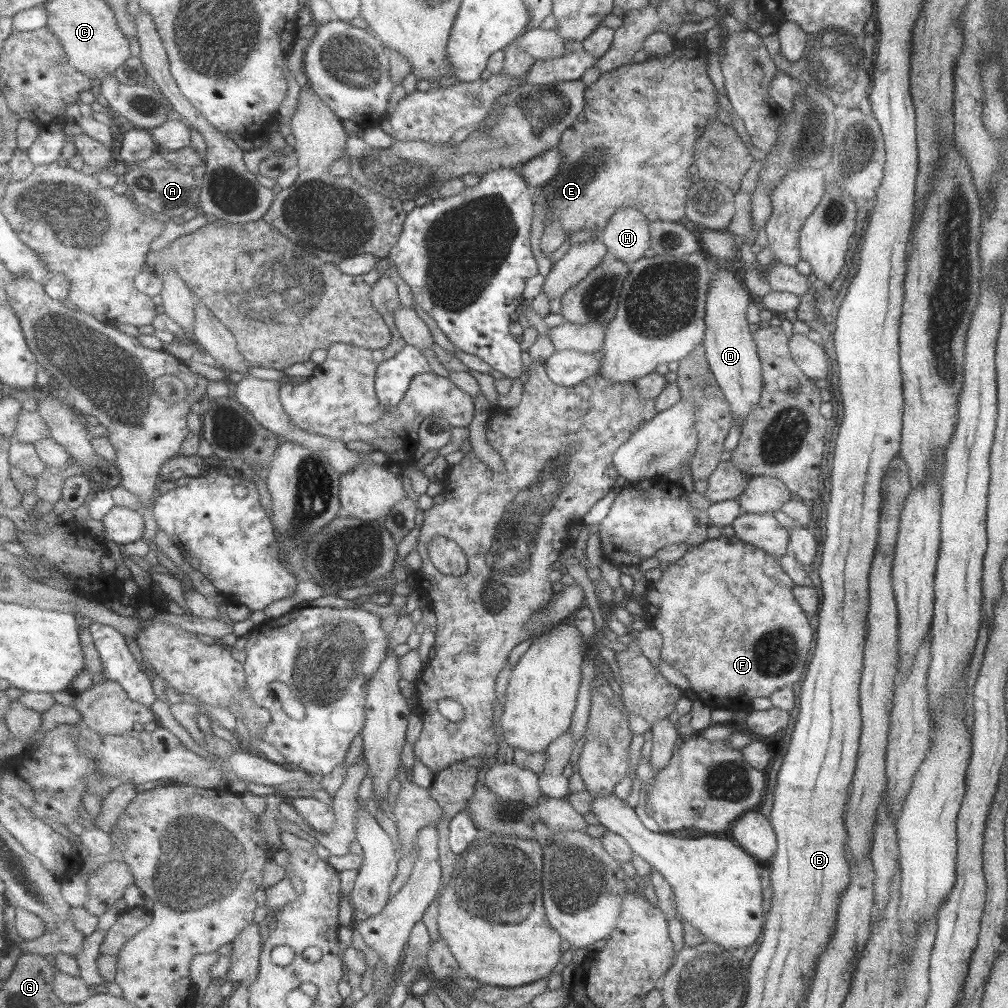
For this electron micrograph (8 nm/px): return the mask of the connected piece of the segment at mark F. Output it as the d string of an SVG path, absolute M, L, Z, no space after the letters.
M720 535L690 547L678 560L669 563L660 579L648 585L645 620L662 636L661 659L686 676L696 698L711 709L742 711L750 707L753 698L769 698L778 689L793 687L806 670L814 630L794 596L794 586L779 557L746 544L736 535Z

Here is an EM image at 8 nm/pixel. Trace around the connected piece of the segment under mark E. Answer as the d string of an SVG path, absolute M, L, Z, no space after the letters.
M683 50L674 54L674 56L664 55L659 58L647 58L644 62L635 62L619 66L607 73L601 73L598 80L586 87L586 108L583 110L586 117L586 123L578 123L571 126L562 138L559 151L564 157L564 166L560 172L548 183L545 184L545 196L551 202L551 213L547 216L547 224L550 225L557 218L563 222L566 232L572 236L575 232L581 230L604 231L607 228L609 220L613 218L622 208L637 208L649 220L668 222L686 221L685 210L688 200L688 188L692 184L692 173L694 171L694 151L698 139L703 135L707 122L710 118L718 116L718 98L710 76L708 75L708 60L706 56L695 56L690 50Z

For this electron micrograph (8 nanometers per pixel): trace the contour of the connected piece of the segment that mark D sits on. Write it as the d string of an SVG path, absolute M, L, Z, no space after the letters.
M718 269L713 272L706 295L705 337L702 341L712 375L715 376L717 384L720 384L720 389L730 404L736 426L742 430L744 420L750 416L750 409L756 407L760 400L764 385L762 363L747 321L747 308L751 303L750 291L748 292L734 275L733 269Z

